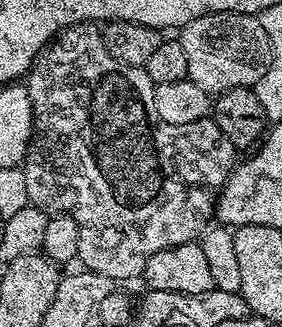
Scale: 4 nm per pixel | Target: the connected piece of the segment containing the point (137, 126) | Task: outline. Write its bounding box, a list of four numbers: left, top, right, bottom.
[20,22,236,281]

